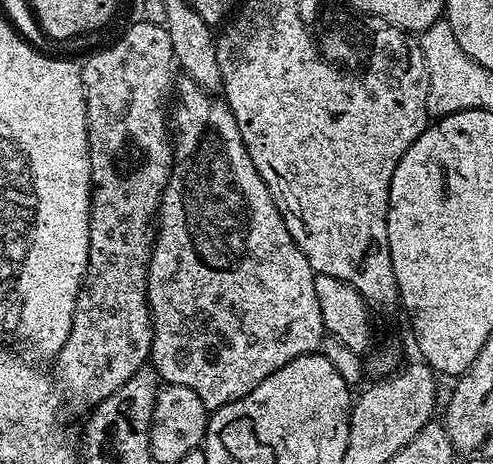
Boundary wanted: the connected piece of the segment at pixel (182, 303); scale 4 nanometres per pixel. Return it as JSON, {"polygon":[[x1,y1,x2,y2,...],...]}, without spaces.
{"polygon":[[190,78,178,80,177,90,173,95,173,104,169,111,169,134,171,137,171,175,163,190,159,202,155,243,151,247,151,260,147,263,147,304,151,310,151,327,155,330,151,342,150,366,155,368,160,380,167,385,185,385,201,397,208,409,224,407,257,389,265,377,277,373,281,365,289,365,302,355,314,355,325,334,321,305,317,305,317,289,315,277,317,272,309,265,305,253,293,241,261,173,257,173,257,165,249,157,245,149,245,141,241,137,241,129,237,129,237,121,229,109,227,100,216,97,204,87,198,87]]}

